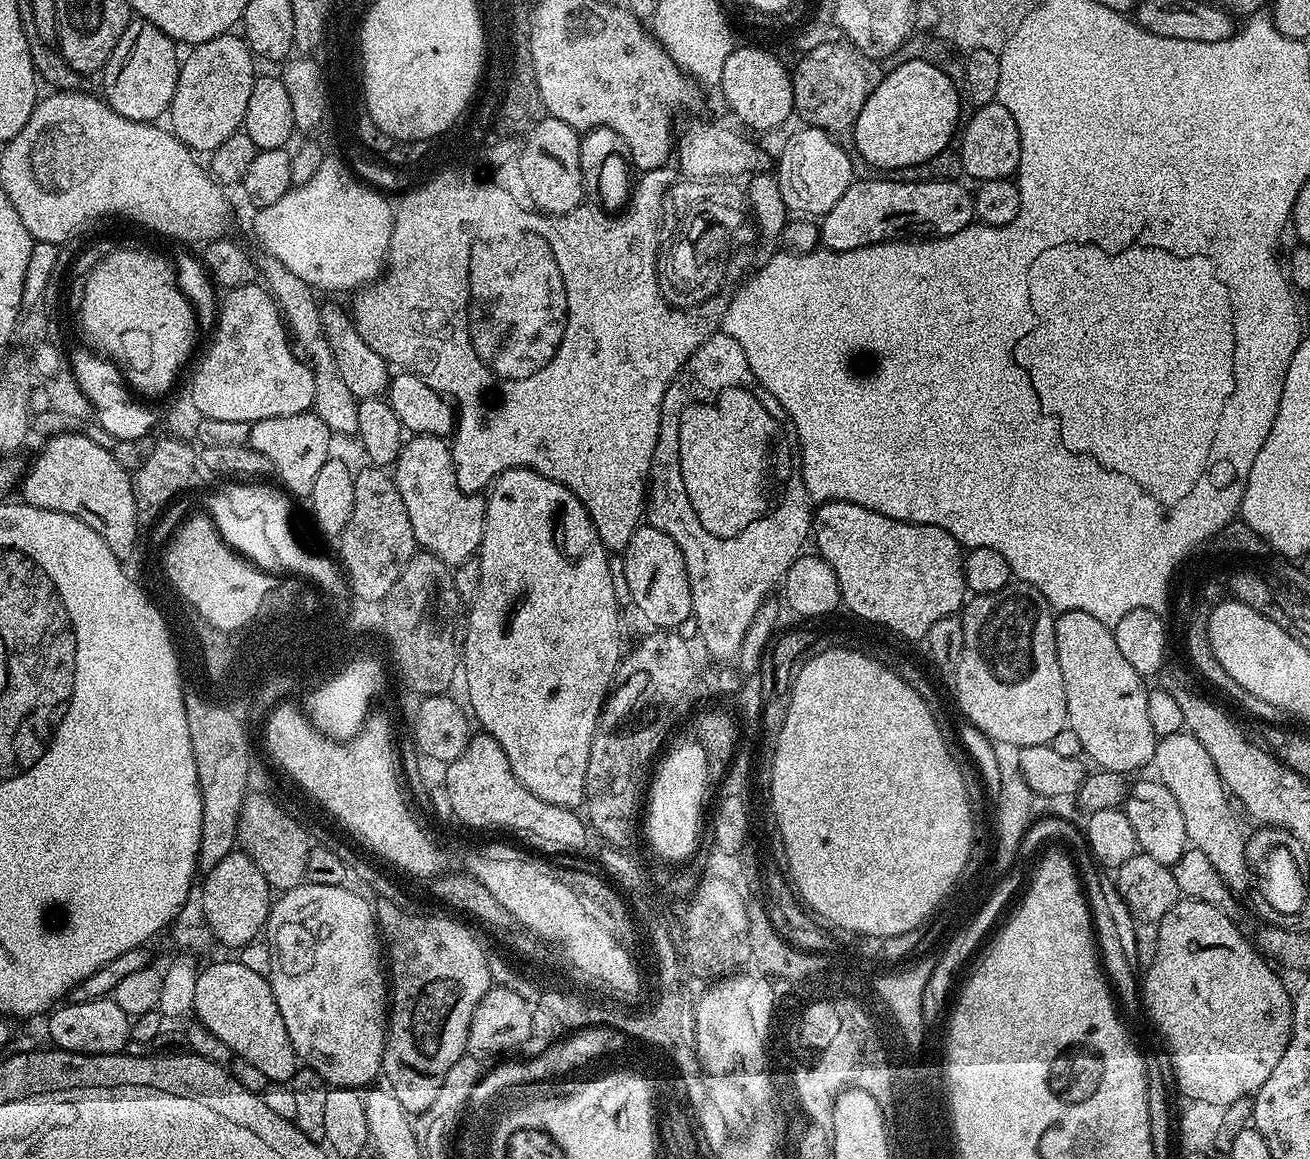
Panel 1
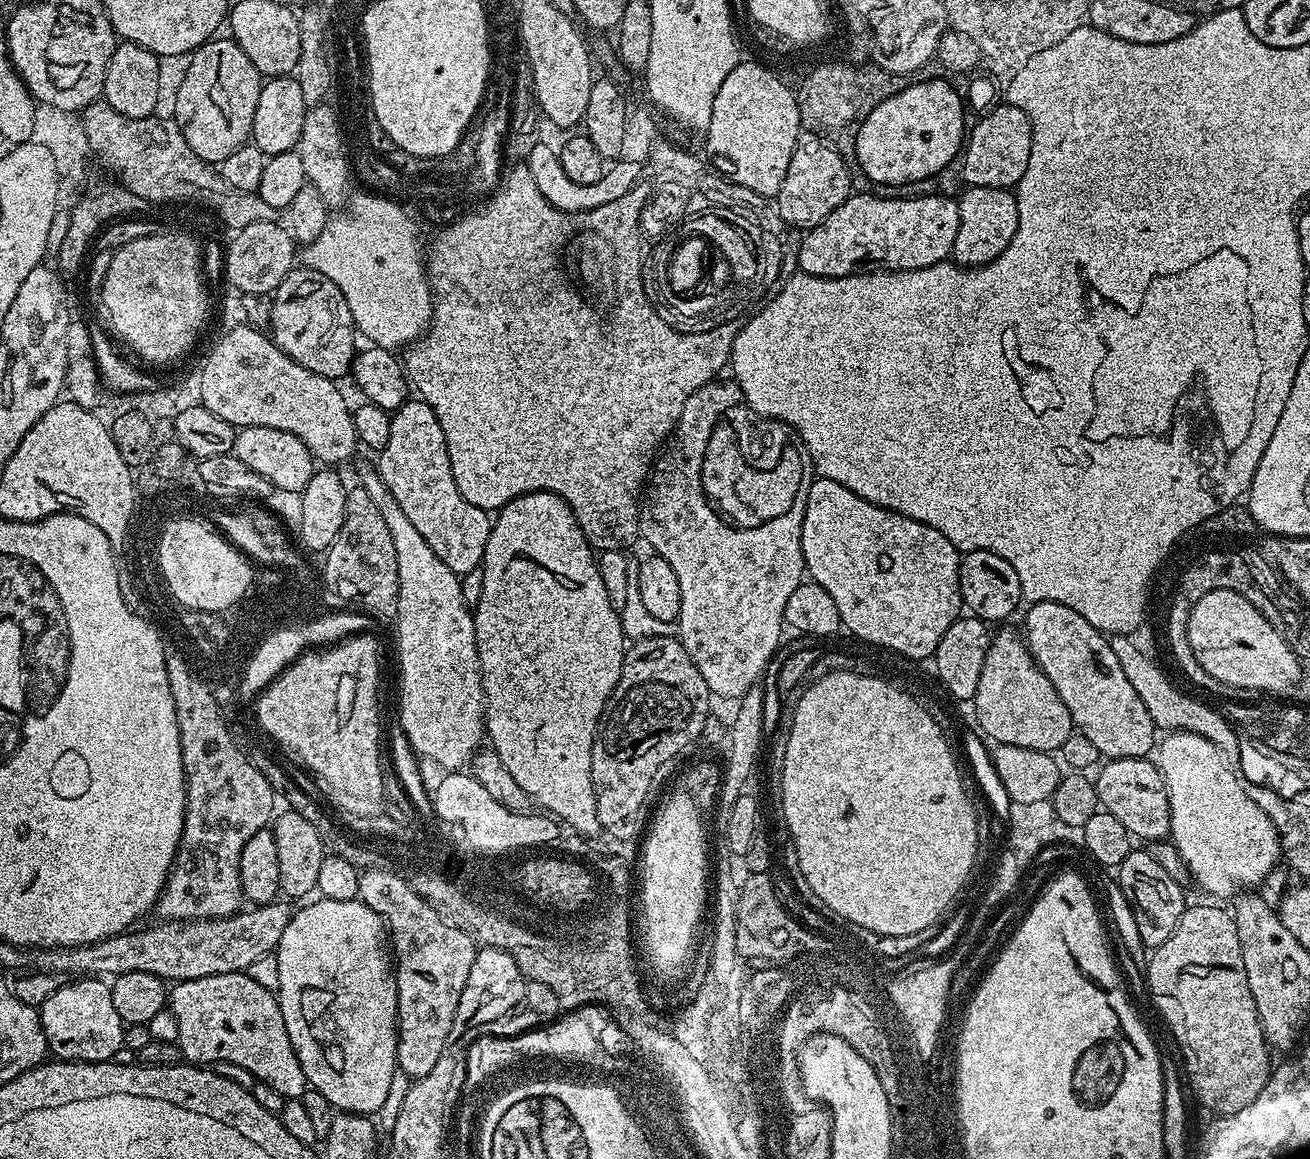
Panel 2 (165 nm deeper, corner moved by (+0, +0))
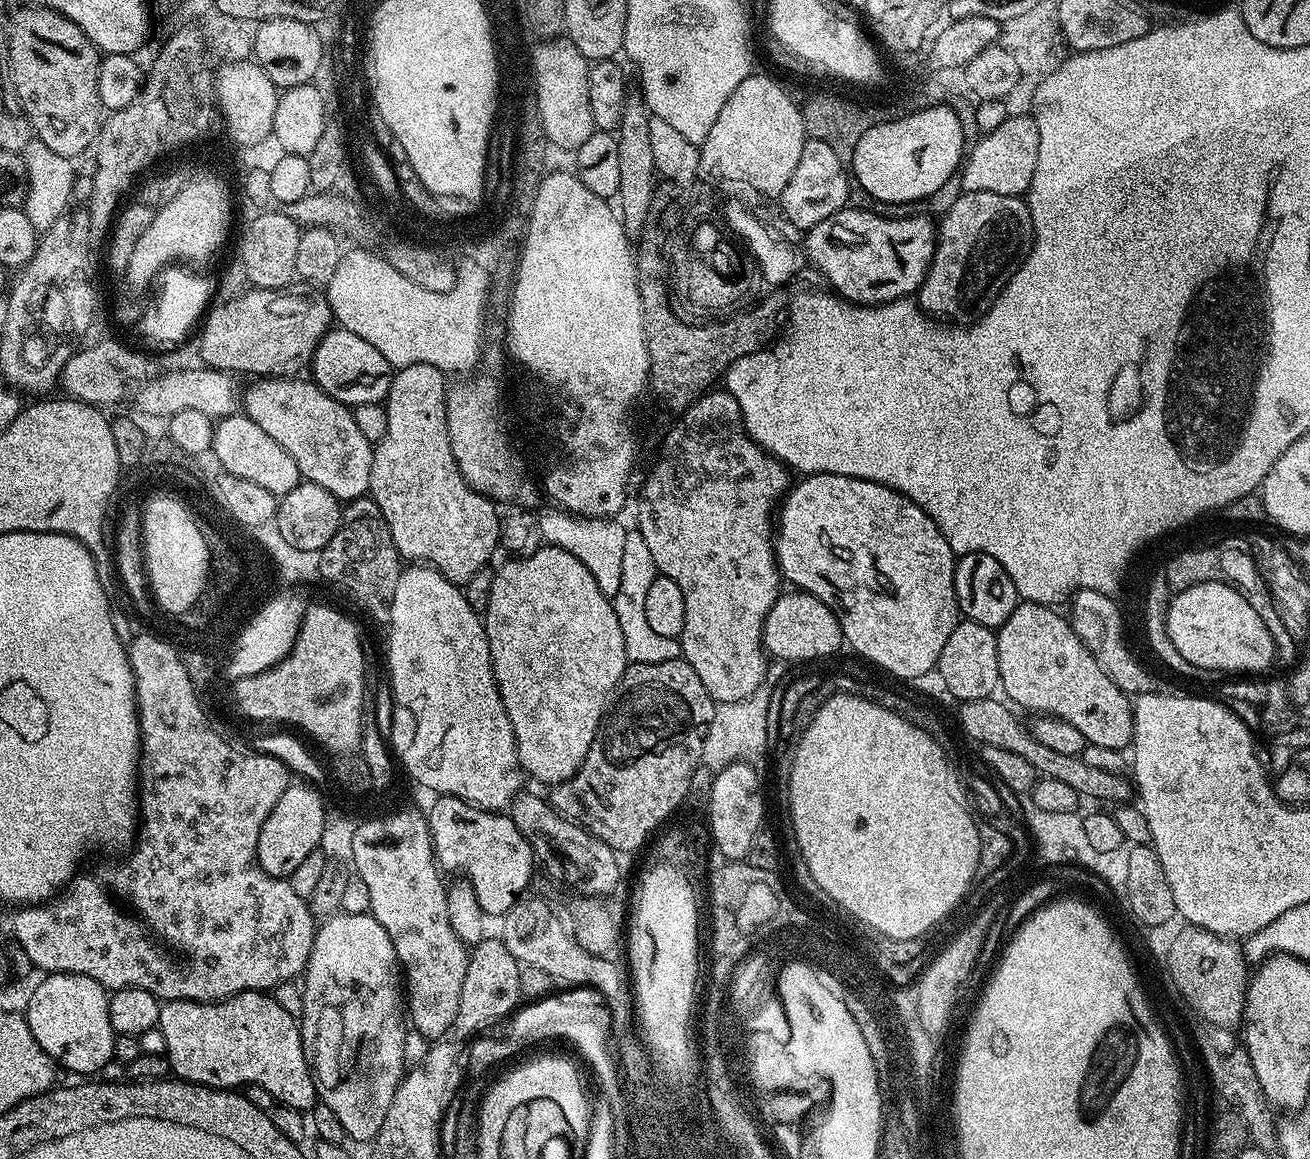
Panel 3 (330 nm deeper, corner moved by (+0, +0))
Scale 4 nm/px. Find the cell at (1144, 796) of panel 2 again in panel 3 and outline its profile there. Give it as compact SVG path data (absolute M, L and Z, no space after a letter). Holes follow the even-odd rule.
M987 696L977 700L965 700L959 705L960 728L970 739L977 740L977 745L999 746L1000 749L1010 750L1013 754L1022 754L1022 758L1026 758L1026 762L1030 762L1030 766L1034 766L1034 770L1041 777L1058 778L1058 782L1074 786L1074 790L1082 798L1088 799L1089 796L1092 800L1105 800L1112 806L1117 802L1127 801L1131 797L1128 795L1133 795L1134 788L1129 777L1127 780L1127 775L1110 770L1098 770L1095 766L1089 766L1080 756L1058 754L1055 750L1050 750L1050 746L1042 746L1042 742L1038 742L1038 738L1032 736L1029 725L1023 724L1015 716L1017 713L1003 699L996 699Z

